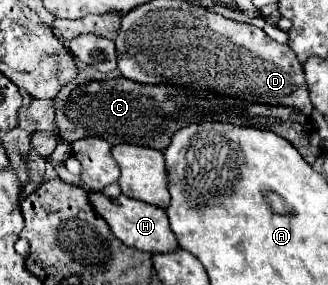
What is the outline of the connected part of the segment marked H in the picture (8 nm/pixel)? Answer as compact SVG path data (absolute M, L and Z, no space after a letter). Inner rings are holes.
M90 193L90 203L92 207L96 209L96 213L106 219L106 223L110 225L112 233L128 247L138 247L138 249L144 249L148 253L156 253L156 251L174 251L178 247L178 241L170 229L170 223L168 223L168 215L164 209L156 207L156 205L150 205L150 203L144 203L144 201L136 201L136 199L130 199L126 195L120 195L116 199L112 197L106 197L102 193Z

